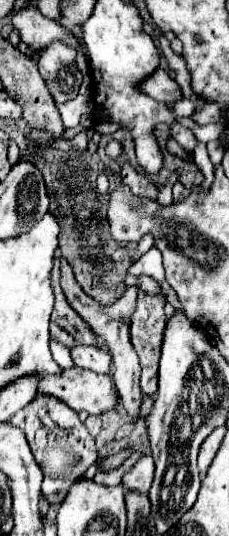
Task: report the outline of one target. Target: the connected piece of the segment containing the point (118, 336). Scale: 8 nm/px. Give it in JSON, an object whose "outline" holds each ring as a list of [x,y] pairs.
{"outline":[[[61,257],[61,287],[63,293],[69,301],[69,305],[83,317],[83,321],[95,331],[95,335],[109,347],[111,355],[113,355],[113,379],[117,383],[117,391],[121,395],[121,403],[127,409],[127,413],[135,419],[139,419],[139,411],[141,411],[141,385],[139,385],[139,377],[141,377],[141,365],[139,365],[139,357],[129,341],[129,317],[133,317],[133,309],[137,305],[137,293],[139,287],[133,285],[127,289],[127,293],[123,293],[123,297],[113,303],[111,307],[103,307],[97,301],[93,301],[93,297],[89,297],[81,285],[77,285],[77,279],[73,277],[73,267]]]}

